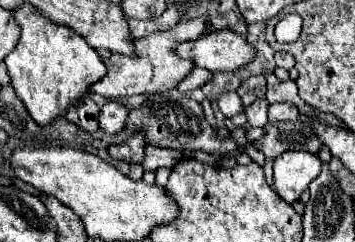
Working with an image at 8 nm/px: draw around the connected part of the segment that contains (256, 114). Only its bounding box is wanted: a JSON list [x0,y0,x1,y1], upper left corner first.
[245,99,269,127]

